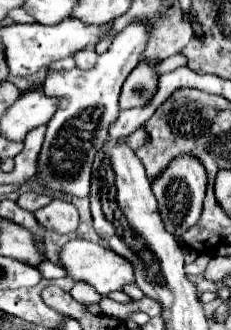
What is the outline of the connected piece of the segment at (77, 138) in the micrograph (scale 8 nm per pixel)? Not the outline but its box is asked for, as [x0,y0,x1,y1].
[38,22,148,198]

